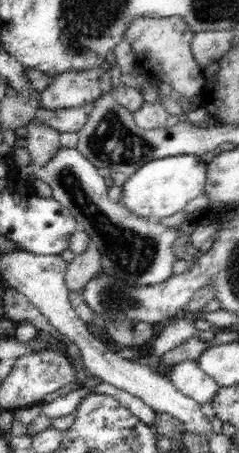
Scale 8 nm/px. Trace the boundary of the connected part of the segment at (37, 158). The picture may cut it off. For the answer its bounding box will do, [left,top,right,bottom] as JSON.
[26,119,62,169]

